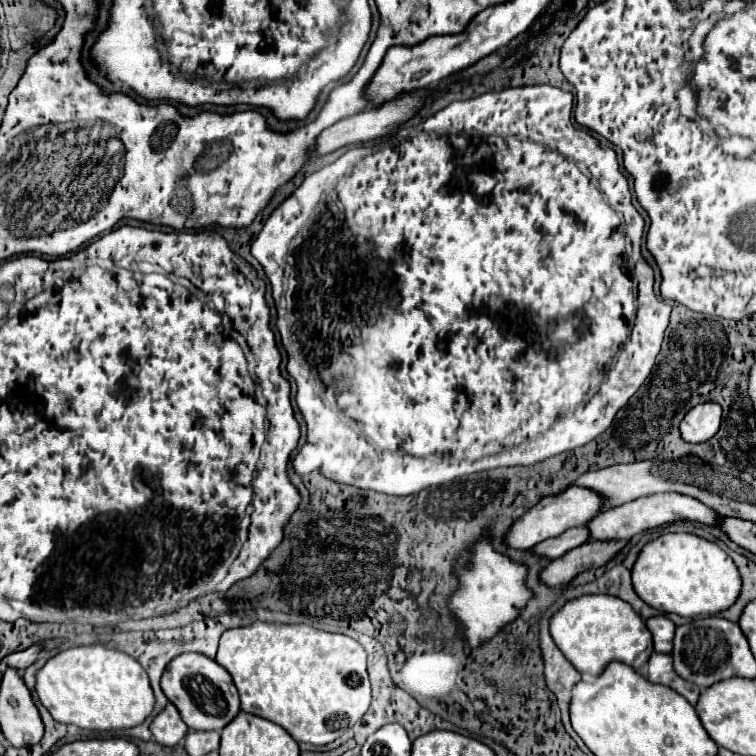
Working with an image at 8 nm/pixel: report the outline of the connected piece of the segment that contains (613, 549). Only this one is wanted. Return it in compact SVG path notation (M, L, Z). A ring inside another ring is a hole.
M628 539L622 541L588 541L566 555L550 561L550 565L542 571L542 581L550 587L558 587L570 583L578 573L588 571L592 567L602 567L610 559L614 559L624 547Z

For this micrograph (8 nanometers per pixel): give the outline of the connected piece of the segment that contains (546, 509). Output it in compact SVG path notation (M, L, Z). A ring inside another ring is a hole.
M570 487L568 491L556 495L556 497L544 497L538 501L536 507L532 507L530 511L526 511L510 529L510 533L506 535L506 543L510 547L516 549L528 549L538 545L544 539L556 537L560 533L564 533L566 529L572 527L582 527L586 525L590 519L594 519L594 515L598 515L604 509L604 499L600 495L596 495L596 491L590 491L588 487Z

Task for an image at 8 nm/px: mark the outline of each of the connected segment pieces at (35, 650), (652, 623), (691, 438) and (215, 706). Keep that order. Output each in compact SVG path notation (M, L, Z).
M32 645L24 651L18 651L18 653L10 653L6 659L2 659L2 663L6 667L14 667L14 669L26 669L28 665L32 665L36 661L36 655L40 653L40 647L38 645Z
M656 615L650 621L646 621L646 625L648 625L648 629L654 635L654 651L670 653L676 625L666 615Z
M700 403L692 407L680 423L682 439L688 443L704 443L720 429L722 407L718 403Z
M202 653L174 657L162 675L162 691L176 705L186 725L196 731L222 731L240 711L238 691L230 673Z

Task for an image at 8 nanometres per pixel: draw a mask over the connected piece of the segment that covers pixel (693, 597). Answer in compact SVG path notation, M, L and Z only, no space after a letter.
M666 533L650 541L632 569L632 583L644 603L680 617L716 615L732 607L742 589L736 563L716 543L692 533Z

